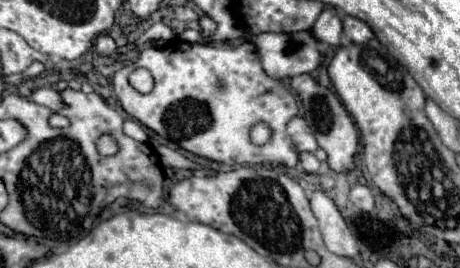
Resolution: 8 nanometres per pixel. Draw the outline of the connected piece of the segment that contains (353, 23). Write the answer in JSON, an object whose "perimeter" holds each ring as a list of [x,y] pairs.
{"perimeter":[[[346,17],[344,19],[344,35],[352,43],[368,43],[374,37],[372,29],[364,21],[360,21],[356,17]]]}

